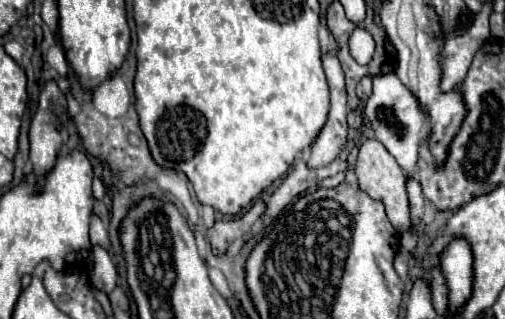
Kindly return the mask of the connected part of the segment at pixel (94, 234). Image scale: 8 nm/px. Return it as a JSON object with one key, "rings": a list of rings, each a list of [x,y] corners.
{"rings":[[[92,216],[92,220],[90,220],[89,238],[92,245],[102,246],[104,250],[112,252],[112,244],[110,244],[110,238],[108,238],[108,230],[106,230],[106,226],[100,222],[98,216]]]}

